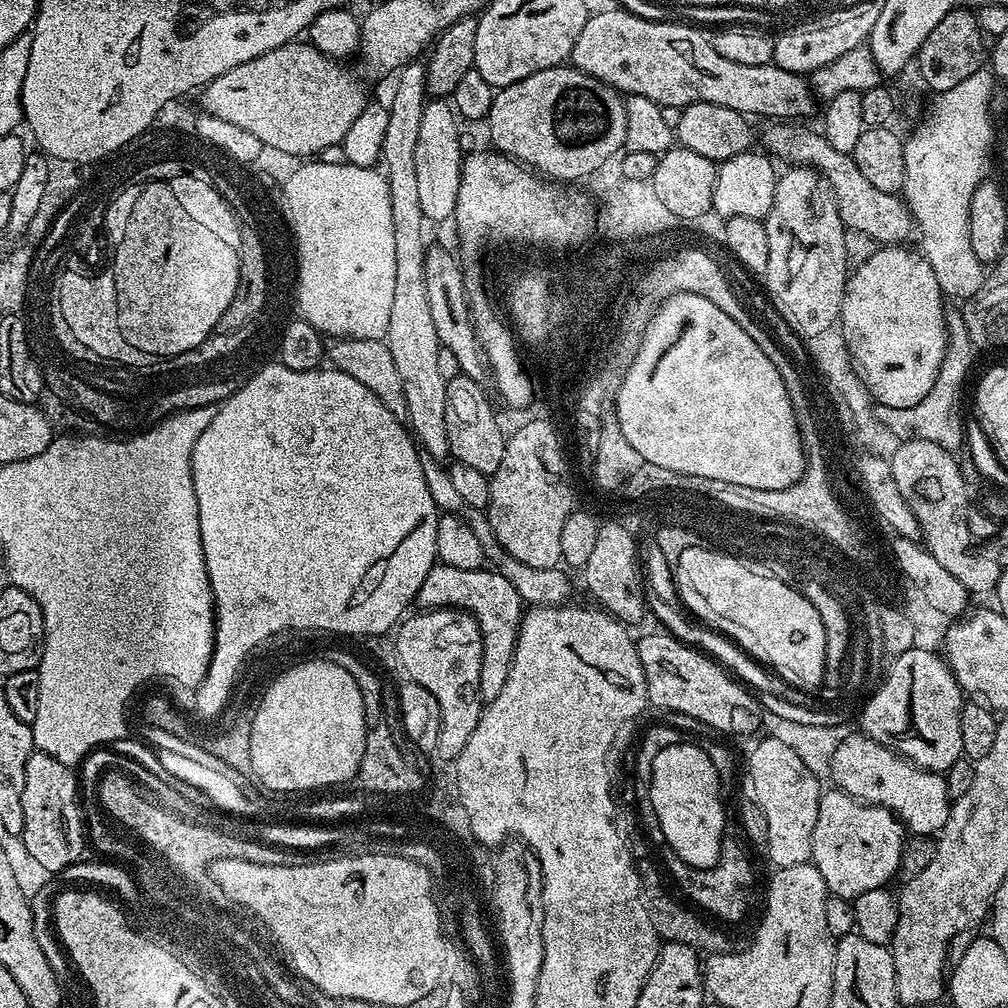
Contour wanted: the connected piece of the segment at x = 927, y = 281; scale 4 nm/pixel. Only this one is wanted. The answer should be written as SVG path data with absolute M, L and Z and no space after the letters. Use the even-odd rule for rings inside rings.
M880 246L872 252L860 265L851 269L848 281L844 287L844 301L840 306L840 319L838 321L840 328L845 334L845 345L848 347L849 358L852 360L852 366L855 368L857 378L869 390L869 394L877 405L886 408L909 408L926 394L933 391L936 387L936 375L939 372L939 364L944 357L944 345L946 343L946 333L944 330L944 313L946 311L946 300L938 286L938 278L934 278L934 270L930 270L930 262L919 251L911 252L908 246Z

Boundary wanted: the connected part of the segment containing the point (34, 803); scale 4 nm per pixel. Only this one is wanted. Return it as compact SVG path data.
M36 750L26 762L26 786L22 786L22 843L28 856L40 868L60 874L84 855L86 835L78 801L78 776L66 764Z

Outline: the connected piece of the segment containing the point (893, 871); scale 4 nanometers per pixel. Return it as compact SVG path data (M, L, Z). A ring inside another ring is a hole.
M839 790L831 791L820 797L810 863L822 874L831 895L853 901L866 890L885 887L887 880L897 875L906 829L888 808L865 804Z

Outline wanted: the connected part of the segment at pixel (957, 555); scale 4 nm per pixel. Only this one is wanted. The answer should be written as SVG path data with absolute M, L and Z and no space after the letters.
M905 440L895 446L897 447L896 453L891 453L890 456L894 470L894 482L898 482L898 490L902 490L902 498L906 498L906 506L910 506L910 510L914 510L914 518L918 518L920 534L928 552L934 554L934 558L938 558L938 563L945 570L950 570L950 574L954 574L954 578L958 578L962 586L966 586L968 593L995 593L1002 571L1000 565L991 555L979 556L976 552L968 552L968 547L974 544L974 537L968 529L970 505L968 505L967 486L969 485L959 472L957 457L942 446L925 440Z

